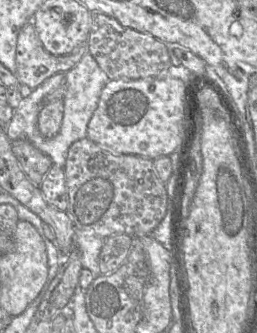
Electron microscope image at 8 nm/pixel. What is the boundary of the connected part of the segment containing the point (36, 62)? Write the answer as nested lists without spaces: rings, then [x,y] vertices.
[[[33,22],[27,23],[19,32],[16,47],[16,77],[21,88],[25,91],[32,91],[51,76],[68,72],[82,59],[82,57],[75,59],[75,56],[77,56],[77,49],[65,56],[55,56],[48,53],[37,36]]]

